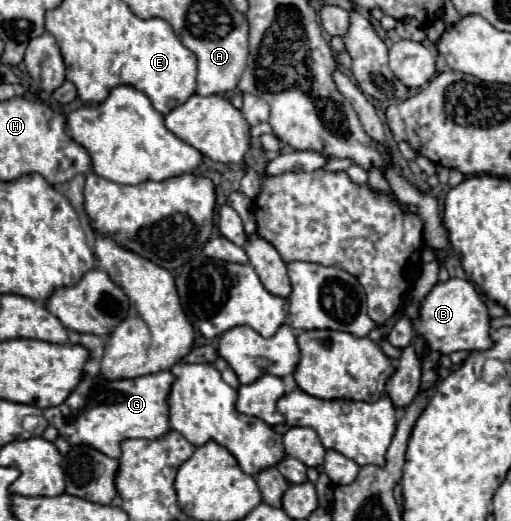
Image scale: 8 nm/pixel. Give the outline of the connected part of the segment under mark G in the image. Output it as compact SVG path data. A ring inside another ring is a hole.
M170 371L116 381L110 381L102 375L84 373L76 389L62 405L48 407L42 413L70 445L88 445L108 457L118 459L120 443L124 439L158 439L170 431L166 397L172 381L174 375Z

